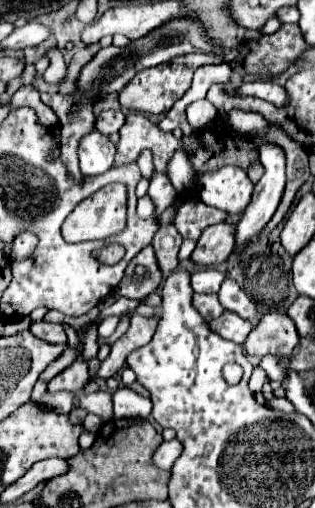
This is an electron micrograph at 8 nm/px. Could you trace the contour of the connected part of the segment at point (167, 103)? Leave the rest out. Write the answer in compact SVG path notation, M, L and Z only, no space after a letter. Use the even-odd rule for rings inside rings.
M191 53L181 56L181 59L173 59L165 65L157 65L151 69L145 69L141 73L137 73L127 85L125 89L119 93L119 103L125 109L131 111L141 111L141 113L163 113L169 111L173 107L173 103L183 97L183 93L191 87L191 79L193 73L204 64L219 64L222 62L221 56L215 56L210 53Z

